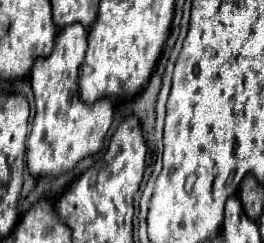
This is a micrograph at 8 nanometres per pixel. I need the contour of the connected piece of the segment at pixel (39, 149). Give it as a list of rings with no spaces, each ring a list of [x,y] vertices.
[[[76,22],[64,26],[58,36],[50,56],[38,58],[30,70],[30,84],[36,100],[36,116],[32,132],[26,144],[28,170],[34,176],[48,174],[58,176],[72,170],[82,158],[98,152],[102,148],[104,136],[110,130],[114,104],[110,98],[102,98],[94,104],[86,104],[78,92],[78,70],[86,52],[86,28]]]

